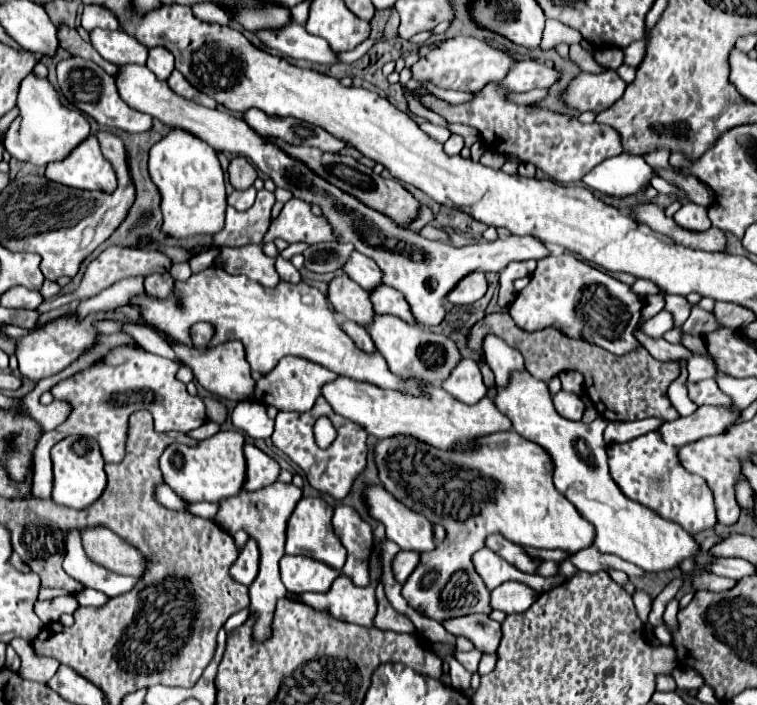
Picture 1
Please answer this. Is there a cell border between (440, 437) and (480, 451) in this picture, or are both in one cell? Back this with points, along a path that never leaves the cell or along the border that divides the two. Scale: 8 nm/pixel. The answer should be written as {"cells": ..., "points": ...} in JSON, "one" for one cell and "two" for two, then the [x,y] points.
{"cells":"two","points":[[379,440],[402,434],[415,437],[438,449],[461,451],[471,446],[475,438],[512,430]]}

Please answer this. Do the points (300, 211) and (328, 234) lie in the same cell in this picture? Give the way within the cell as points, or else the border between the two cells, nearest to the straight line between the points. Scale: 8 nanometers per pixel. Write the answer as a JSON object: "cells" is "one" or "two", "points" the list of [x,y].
{"cells":"one","points":[[310,229]]}

